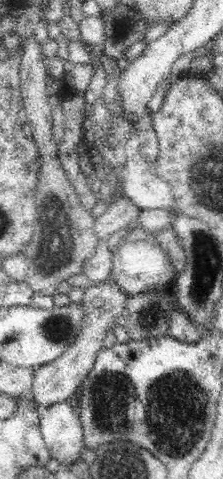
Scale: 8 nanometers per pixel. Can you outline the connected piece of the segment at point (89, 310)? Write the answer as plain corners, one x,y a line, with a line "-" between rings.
96,283
84,289
82,296
82,309
84,312
83,328
74,343
55,361
35,369
34,380
28,395
32,395
36,405
41,410
48,408
54,403
70,401
83,378
93,369
95,359
99,351
104,348
103,339
107,335
107,329
114,329
118,325
121,313
125,308
125,302
129,299
125,291
117,283

